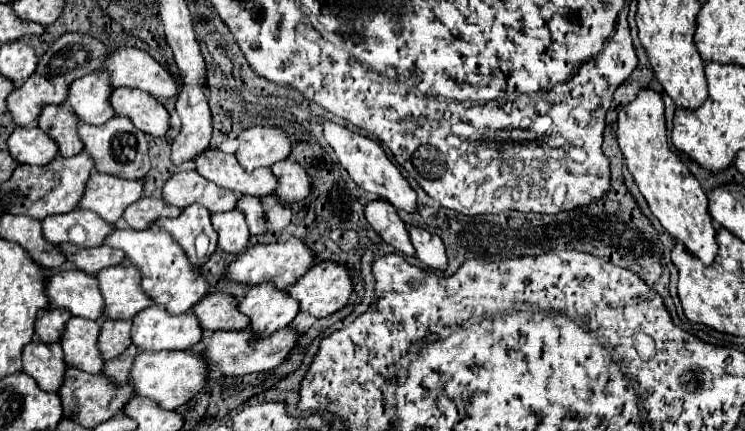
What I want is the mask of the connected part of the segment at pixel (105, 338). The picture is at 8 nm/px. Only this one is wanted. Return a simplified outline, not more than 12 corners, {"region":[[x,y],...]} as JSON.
{"region":[[105,319],[99,351],[105,361],[131,345],[129,319]]}

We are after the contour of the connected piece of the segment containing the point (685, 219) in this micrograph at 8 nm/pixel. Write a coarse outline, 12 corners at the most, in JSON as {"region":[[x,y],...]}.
{"region":[[651,89],[619,111],[617,141],[651,213],[705,265],[707,195],[667,145]]}

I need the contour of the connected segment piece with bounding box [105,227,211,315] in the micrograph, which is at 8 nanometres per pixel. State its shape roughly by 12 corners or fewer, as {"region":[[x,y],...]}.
{"region":[[117,229],[107,245],[141,269],[143,291],[171,313],[209,281],[161,229]]}

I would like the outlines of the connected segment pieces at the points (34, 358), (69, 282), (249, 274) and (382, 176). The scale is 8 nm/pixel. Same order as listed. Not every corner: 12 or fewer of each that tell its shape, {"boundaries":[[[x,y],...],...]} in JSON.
{"boundaries":[[[31,342],[23,371],[59,391],[67,363],[60,343]],[[61,271],[47,297],[71,315],[101,319],[105,299],[95,275]],[[297,237],[253,245],[227,279],[287,289],[313,267]],[[323,123],[351,179],[395,209],[417,195],[373,139]]]}

